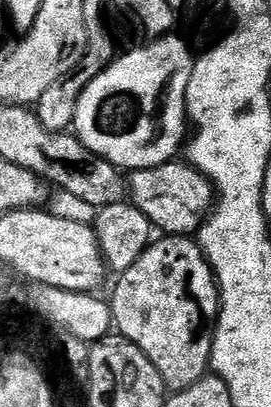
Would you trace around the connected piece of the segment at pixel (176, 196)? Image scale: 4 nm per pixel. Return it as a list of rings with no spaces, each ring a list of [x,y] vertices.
[[[171,161],[148,169],[129,172],[128,199],[144,217],[148,217],[151,228],[162,230],[163,236],[193,236],[206,222],[215,202],[214,186],[189,162]]]

